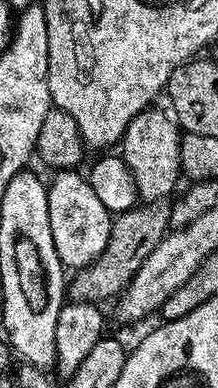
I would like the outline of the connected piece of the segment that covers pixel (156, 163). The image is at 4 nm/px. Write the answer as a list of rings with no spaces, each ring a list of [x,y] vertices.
[[[148,107],[142,113],[138,113],[123,133],[121,142],[121,156],[129,167],[129,171],[133,171],[139,200],[143,203],[166,202],[176,192],[175,184],[178,183],[179,177],[181,178],[179,163],[180,126],[168,114],[167,118],[161,110],[155,108]]]

